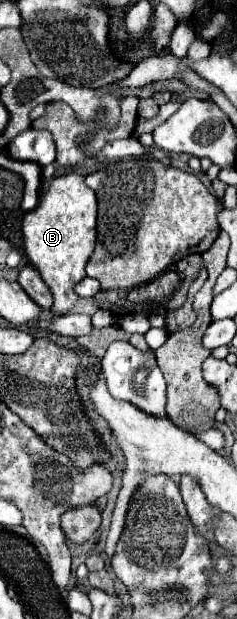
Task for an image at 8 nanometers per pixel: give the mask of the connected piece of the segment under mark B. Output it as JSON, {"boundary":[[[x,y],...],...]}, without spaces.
{"boundary":[[[79,173],[55,177],[51,181],[47,193],[41,197],[39,205],[33,211],[25,213],[25,217],[23,217],[25,255],[29,257],[33,267],[41,273],[43,281],[53,291],[53,297],[55,297],[55,303],[51,307],[53,317],[67,315],[75,307],[75,303],[79,299],[79,295],[75,293],[75,285],[79,281],[83,281],[83,277],[85,277],[85,265],[87,265],[87,261],[95,249],[95,239],[97,239],[97,197],[95,197],[95,191],[91,191],[85,185],[85,177]]]}

